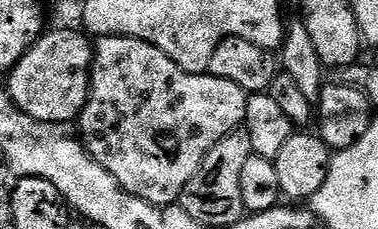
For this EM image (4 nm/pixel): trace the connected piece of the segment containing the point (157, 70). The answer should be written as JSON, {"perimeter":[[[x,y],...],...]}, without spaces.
{"perimeter":[[[100,36],[94,41],[93,47],[95,63],[91,69],[91,89],[89,98],[83,107],[83,113],[80,114],[77,121],[77,132],[83,141],[84,148],[95,161],[101,166],[105,166],[105,170],[109,170],[109,174],[113,174],[113,178],[117,178],[120,186],[131,196],[136,196],[156,206],[174,205],[179,199],[179,192],[189,182],[189,178],[193,178],[193,174],[197,174],[201,162],[205,162],[205,154],[209,154],[209,150],[213,150],[213,146],[217,146],[217,142],[221,142],[221,138],[225,138],[230,132],[238,132],[244,127],[249,93],[241,90],[241,86],[237,86],[237,82],[225,82],[225,78],[181,70],[181,66],[177,66],[177,62],[173,62],[161,50],[157,50],[157,46],[144,40],[128,36]]]}

